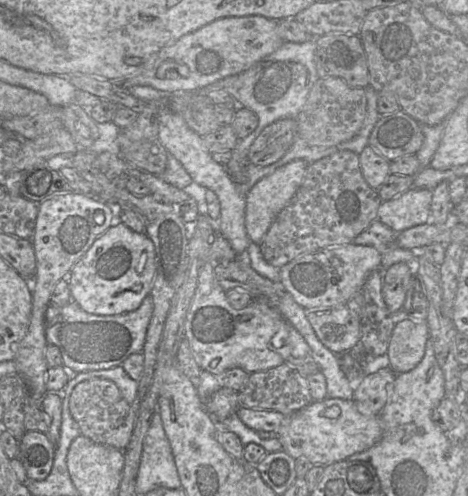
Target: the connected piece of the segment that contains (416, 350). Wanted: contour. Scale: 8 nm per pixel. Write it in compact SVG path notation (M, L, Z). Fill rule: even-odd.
M406 319L397 323L388 345L388 367L396 375L413 370L424 357L428 339L426 320Z

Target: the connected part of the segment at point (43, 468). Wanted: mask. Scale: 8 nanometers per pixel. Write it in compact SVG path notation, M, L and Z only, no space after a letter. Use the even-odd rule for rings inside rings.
M26 431L18 444L18 459L29 480L44 480L51 471L55 446L45 433Z

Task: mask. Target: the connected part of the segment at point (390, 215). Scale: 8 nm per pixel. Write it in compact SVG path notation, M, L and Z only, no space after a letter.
M411 188L394 199L382 202L378 219L395 233L430 221L432 190Z

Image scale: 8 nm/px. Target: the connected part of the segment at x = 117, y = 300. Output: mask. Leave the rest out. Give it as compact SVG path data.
M122 222L110 226L73 265L68 276L72 301L95 315L118 315L136 310L150 294L155 277L153 242L145 233L137 233Z

